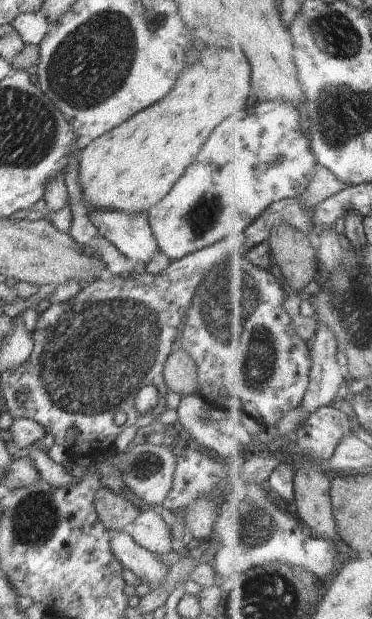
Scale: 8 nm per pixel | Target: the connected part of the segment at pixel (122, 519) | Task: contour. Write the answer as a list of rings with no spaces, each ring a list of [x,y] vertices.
[[[107,482],[97,489],[94,507],[102,525],[108,531],[114,532],[123,532],[122,529],[132,523],[140,512],[132,502],[124,499],[124,496],[112,492]]]

